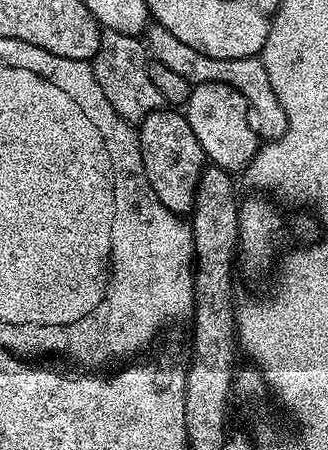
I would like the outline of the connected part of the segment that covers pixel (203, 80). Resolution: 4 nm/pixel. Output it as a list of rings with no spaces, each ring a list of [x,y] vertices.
[[[158,24],[148,25],[145,31],[145,46],[154,61],[165,64],[165,68],[185,76],[185,80],[189,80],[192,86],[220,82],[229,84],[234,90],[241,92],[241,96],[245,96],[248,107],[253,111],[254,117],[256,119],[259,117],[263,121],[261,134],[264,139],[274,140],[281,137],[287,130],[287,117],[281,108],[281,100],[277,100],[277,92],[273,92],[273,84],[269,84],[269,72],[265,72],[262,57],[210,58],[197,52],[197,48],[189,48],[189,44],[177,40],[177,36],[173,36],[164,26]]]

